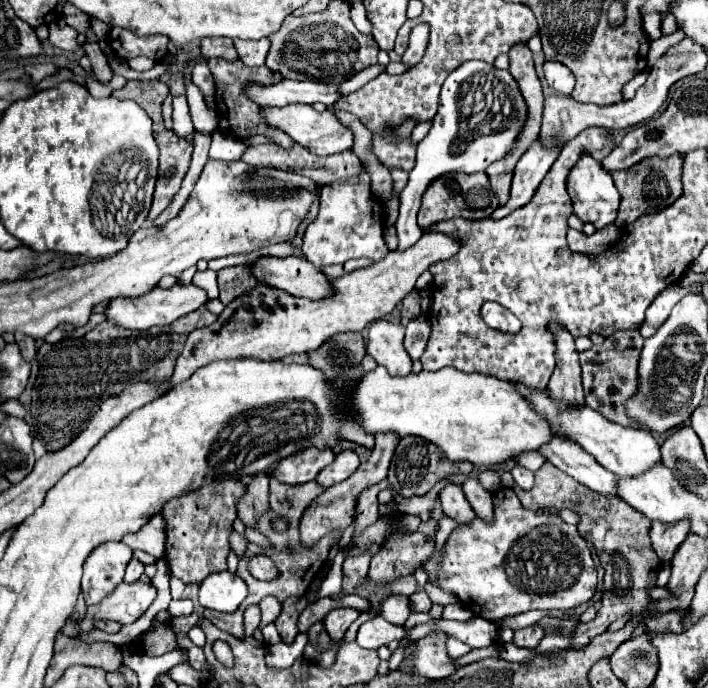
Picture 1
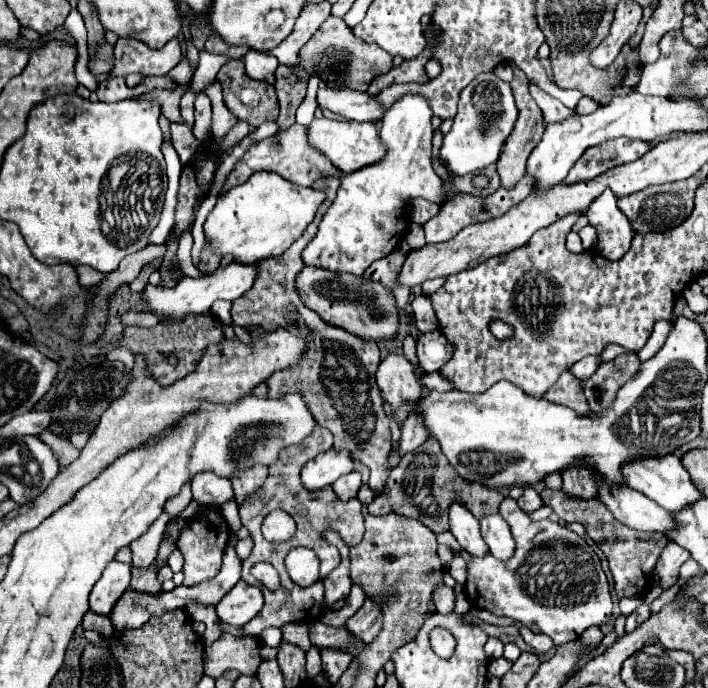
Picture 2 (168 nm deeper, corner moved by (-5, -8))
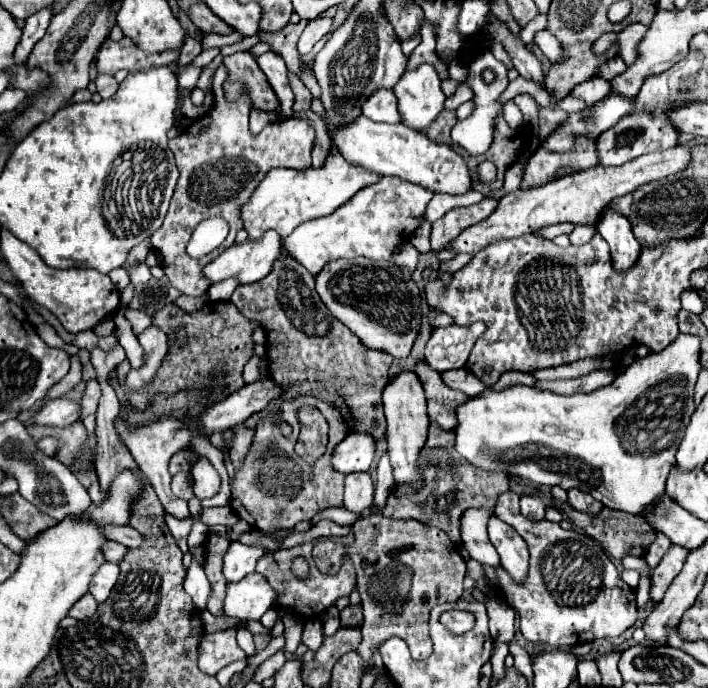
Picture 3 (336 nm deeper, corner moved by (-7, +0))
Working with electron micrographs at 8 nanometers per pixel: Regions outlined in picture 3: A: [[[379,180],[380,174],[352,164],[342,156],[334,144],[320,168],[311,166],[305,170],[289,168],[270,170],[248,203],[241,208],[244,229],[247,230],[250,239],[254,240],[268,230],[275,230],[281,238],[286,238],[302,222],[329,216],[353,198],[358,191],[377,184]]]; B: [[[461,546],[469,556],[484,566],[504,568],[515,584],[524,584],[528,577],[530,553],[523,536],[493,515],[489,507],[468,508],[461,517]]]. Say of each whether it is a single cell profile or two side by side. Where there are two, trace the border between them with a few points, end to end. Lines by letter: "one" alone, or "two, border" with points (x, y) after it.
A: one
B: two, border (493, 515), (487, 520), (486, 533), (499, 556), (500, 565)

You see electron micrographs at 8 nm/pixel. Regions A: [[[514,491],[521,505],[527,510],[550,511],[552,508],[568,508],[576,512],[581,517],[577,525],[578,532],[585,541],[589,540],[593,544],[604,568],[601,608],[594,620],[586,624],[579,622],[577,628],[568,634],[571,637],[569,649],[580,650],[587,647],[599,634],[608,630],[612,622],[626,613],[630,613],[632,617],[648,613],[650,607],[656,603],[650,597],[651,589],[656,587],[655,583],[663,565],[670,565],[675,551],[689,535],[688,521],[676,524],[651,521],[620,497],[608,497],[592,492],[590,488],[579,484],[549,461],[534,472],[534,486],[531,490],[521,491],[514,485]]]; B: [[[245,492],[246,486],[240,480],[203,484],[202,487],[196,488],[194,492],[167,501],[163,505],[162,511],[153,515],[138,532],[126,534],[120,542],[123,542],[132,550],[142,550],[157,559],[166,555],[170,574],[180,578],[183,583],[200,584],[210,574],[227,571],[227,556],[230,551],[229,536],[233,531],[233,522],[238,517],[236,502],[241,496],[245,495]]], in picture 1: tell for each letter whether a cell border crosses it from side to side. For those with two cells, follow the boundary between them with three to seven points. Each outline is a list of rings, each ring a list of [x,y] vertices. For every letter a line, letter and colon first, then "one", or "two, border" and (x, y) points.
A: two, border (652, 521), (649, 531), (650, 543), (656, 556), (663, 564)
B: two, border (162, 511), (165, 523), (164, 554)

